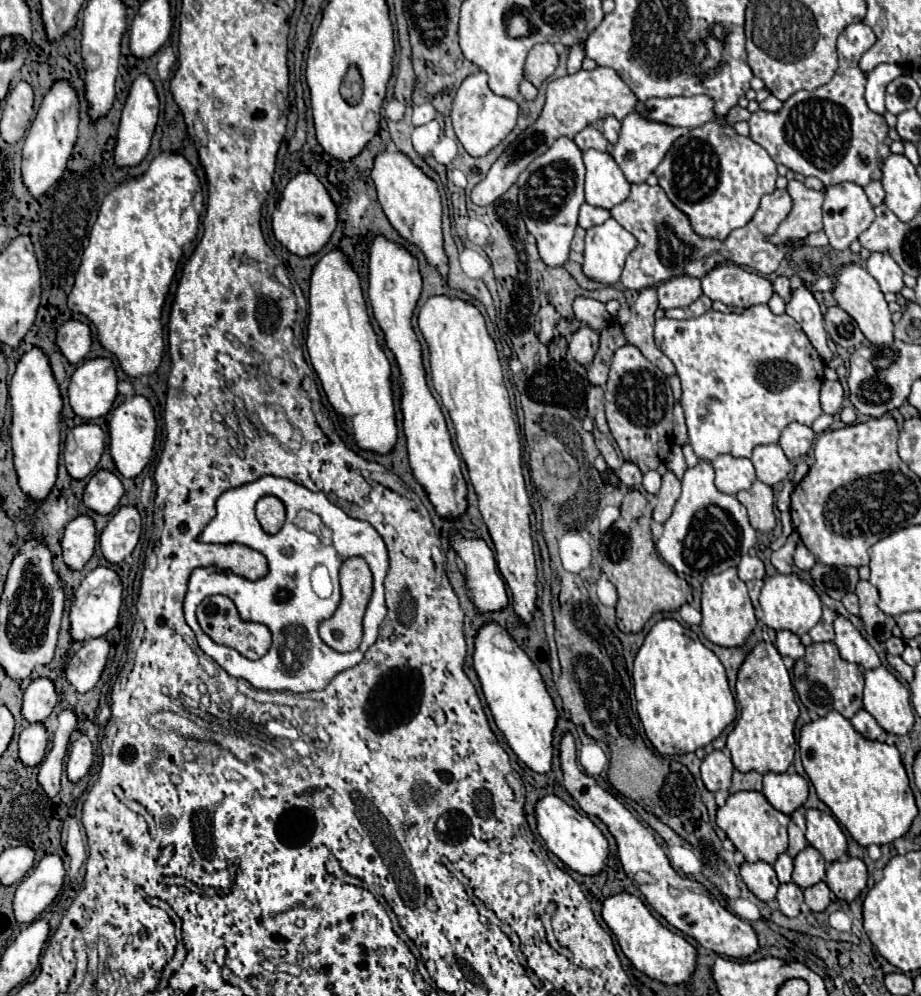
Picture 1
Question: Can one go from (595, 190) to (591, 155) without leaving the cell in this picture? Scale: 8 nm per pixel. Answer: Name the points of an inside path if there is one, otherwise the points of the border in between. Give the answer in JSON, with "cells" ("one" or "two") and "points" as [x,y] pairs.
{"cells":"one","points":[[592,173]]}

